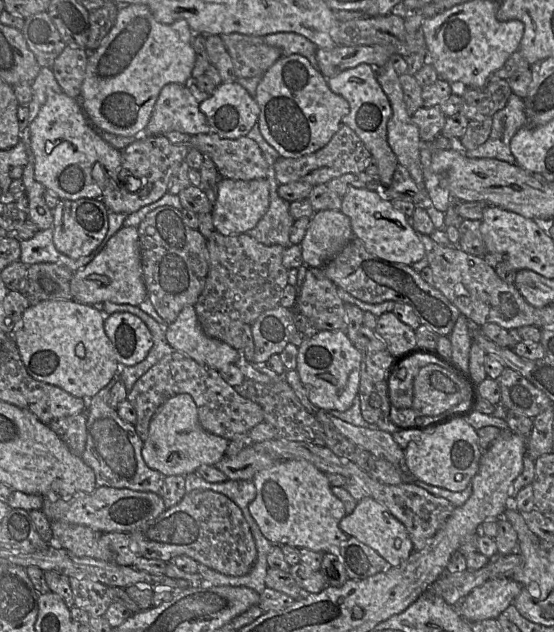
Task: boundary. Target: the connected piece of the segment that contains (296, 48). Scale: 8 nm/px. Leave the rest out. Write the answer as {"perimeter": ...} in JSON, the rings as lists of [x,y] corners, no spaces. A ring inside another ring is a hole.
{"perimeter":[[[278,32],[263,36],[264,41],[281,50],[282,56],[299,54],[306,57],[318,69],[316,53],[318,47],[306,37],[294,32]]]}

